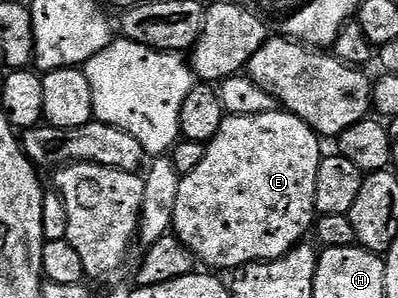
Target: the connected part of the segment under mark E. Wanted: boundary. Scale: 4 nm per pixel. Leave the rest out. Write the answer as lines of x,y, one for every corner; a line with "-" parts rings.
276,108
257,116
237,116
233,114
224,117
221,128
217,128
217,136
213,136
213,140
206,143
201,164
197,164
197,168
193,168
193,172
180,177
179,187
177,188
177,202
171,217
175,237
183,241
185,248
191,254
194,254
202,265
203,262
207,265
204,267
215,272
223,272
219,270
234,272
241,266
247,266
250,262
271,262
274,258
284,258
294,246
300,245
306,239
303,237
309,234
309,231
315,225
317,217
315,213
317,168
321,157
319,142
321,143
320,135
316,134
313,128
309,128
309,124
305,124
305,120
301,120
296,114
288,114
282,108

